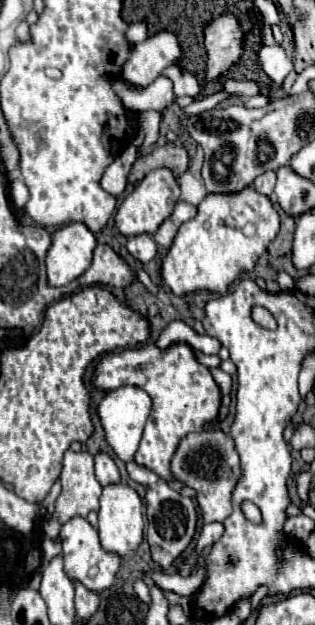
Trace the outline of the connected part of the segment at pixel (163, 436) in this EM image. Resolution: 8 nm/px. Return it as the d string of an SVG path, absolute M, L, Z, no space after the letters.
M186 342L172 344L166 350L160 350L156 344L146 344L140 348L106 354L96 362L90 382L100 392L120 386L138 386L150 394L152 412L146 420L140 448L134 460L136 464L152 470L166 482L176 480L170 470L170 462L180 440L190 432L202 432L206 424L214 422L218 418L222 402L220 388L214 382L210 370L196 360L194 350Z

